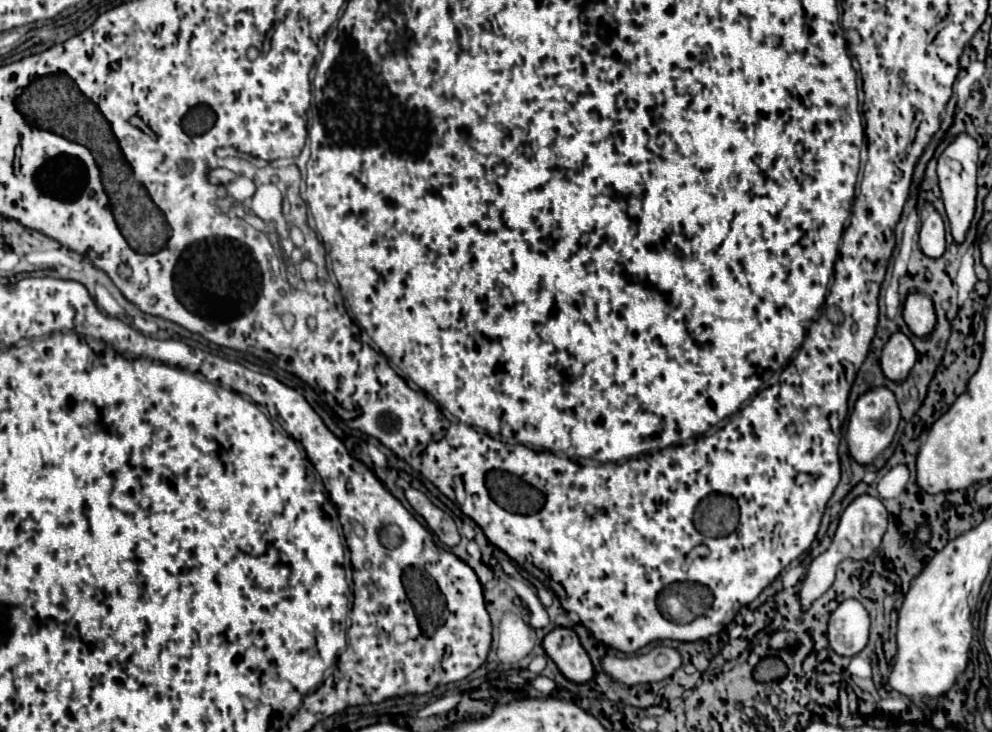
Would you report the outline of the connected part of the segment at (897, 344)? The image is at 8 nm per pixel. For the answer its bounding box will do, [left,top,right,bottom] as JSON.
[880,332,916,382]

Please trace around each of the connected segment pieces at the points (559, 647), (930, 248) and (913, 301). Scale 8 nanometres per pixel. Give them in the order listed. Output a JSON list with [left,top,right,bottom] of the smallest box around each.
[[542,628,594,684],[920,202,946,258],[902,292,936,336]]

